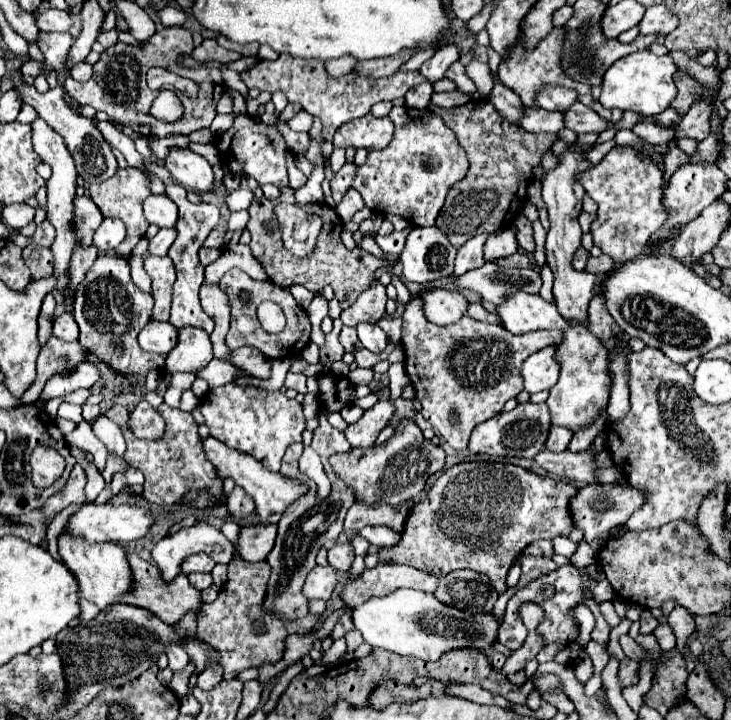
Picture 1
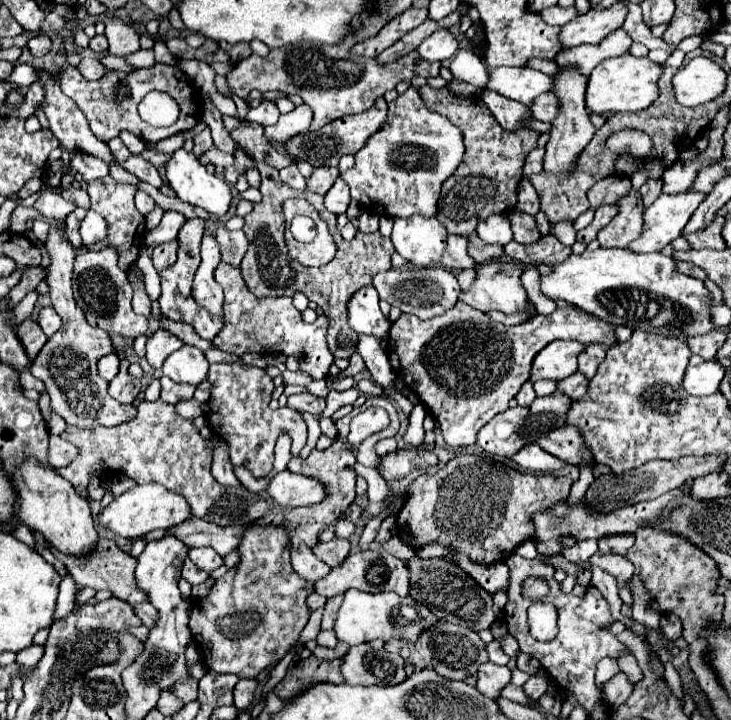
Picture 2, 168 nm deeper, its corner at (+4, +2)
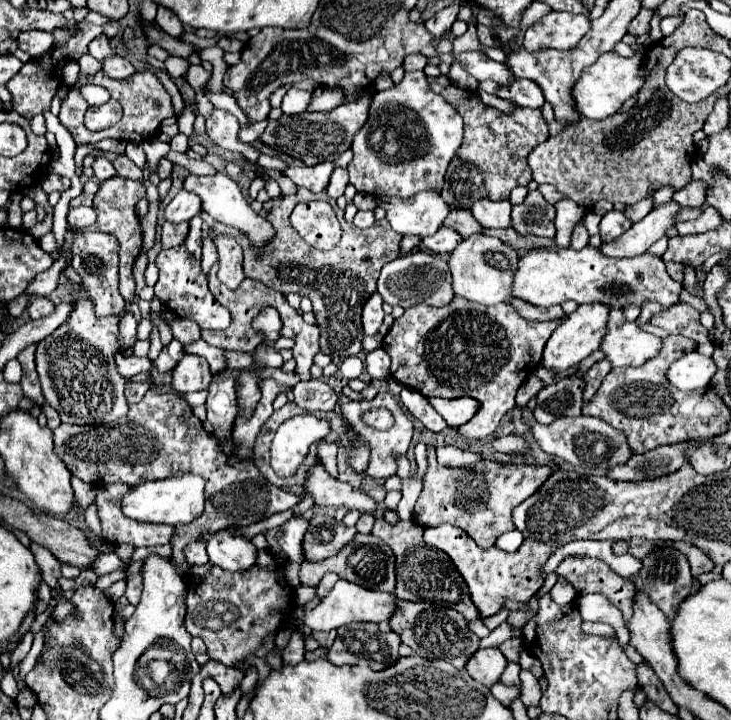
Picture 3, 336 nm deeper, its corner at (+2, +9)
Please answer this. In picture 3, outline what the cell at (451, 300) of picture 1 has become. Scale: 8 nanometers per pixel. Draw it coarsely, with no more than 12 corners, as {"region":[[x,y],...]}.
{"region":[[411,251],[381,269],[377,291],[405,309],[453,299],[447,263]]}

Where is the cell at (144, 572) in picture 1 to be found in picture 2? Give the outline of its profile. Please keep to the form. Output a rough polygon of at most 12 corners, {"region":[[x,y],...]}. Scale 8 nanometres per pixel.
{"region":[[101,538],[97,552],[73,558],[51,552],[79,586],[109,590],[137,606],[137,558]]}

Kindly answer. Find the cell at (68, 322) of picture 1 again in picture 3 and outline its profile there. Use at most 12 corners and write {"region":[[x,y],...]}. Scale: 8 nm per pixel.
{"region":[[37,297],[29,301],[27,311],[31,319],[41,319],[53,313],[49,299]]}

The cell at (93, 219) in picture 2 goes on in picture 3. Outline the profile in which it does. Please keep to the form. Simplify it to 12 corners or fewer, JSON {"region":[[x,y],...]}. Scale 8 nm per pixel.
{"region":[[75,207],[67,213],[69,227],[89,229],[97,219],[93,207]]}

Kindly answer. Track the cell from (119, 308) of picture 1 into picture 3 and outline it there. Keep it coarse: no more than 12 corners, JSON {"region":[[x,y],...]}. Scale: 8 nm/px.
{"region":[[75,231],[71,265],[99,317],[125,315],[119,245]]}

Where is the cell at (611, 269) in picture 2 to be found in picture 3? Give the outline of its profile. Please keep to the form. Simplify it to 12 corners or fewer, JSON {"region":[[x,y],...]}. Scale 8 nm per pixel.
{"region":[[595,247],[521,255],[513,299],[669,307],[683,285],[661,257]]}

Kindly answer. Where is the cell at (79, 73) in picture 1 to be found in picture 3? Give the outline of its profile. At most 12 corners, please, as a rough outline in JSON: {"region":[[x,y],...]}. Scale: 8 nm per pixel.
{"region":[[107,57],[103,71],[111,79],[127,79],[137,73],[125,57]]}

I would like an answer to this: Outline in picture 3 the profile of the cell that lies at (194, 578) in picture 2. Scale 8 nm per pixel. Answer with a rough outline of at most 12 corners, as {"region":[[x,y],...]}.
{"region":[[203,539],[189,543],[183,549],[191,565],[209,561]]}

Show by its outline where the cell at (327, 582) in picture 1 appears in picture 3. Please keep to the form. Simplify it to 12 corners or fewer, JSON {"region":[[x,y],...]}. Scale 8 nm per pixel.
{"region":[[293,515],[277,531],[291,561],[305,561],[301,539],[307,519]]}

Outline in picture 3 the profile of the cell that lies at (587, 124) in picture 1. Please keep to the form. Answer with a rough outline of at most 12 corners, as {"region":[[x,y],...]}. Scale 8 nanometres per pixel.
{"region":[[515,79],[497,95],[519,107],[539,109],[545,103],[537,83]]}

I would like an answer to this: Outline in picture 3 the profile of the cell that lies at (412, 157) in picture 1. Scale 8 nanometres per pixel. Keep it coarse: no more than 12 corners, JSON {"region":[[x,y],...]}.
{"region":[[423,71],[377,91],[353,137],[367,195],[441,191],[461,115]]}

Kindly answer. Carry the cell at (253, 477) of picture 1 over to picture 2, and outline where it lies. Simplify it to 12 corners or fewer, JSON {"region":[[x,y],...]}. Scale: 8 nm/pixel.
{"region":[[283,470],[261,496],[295,508],[321,502],[323,484]]}

